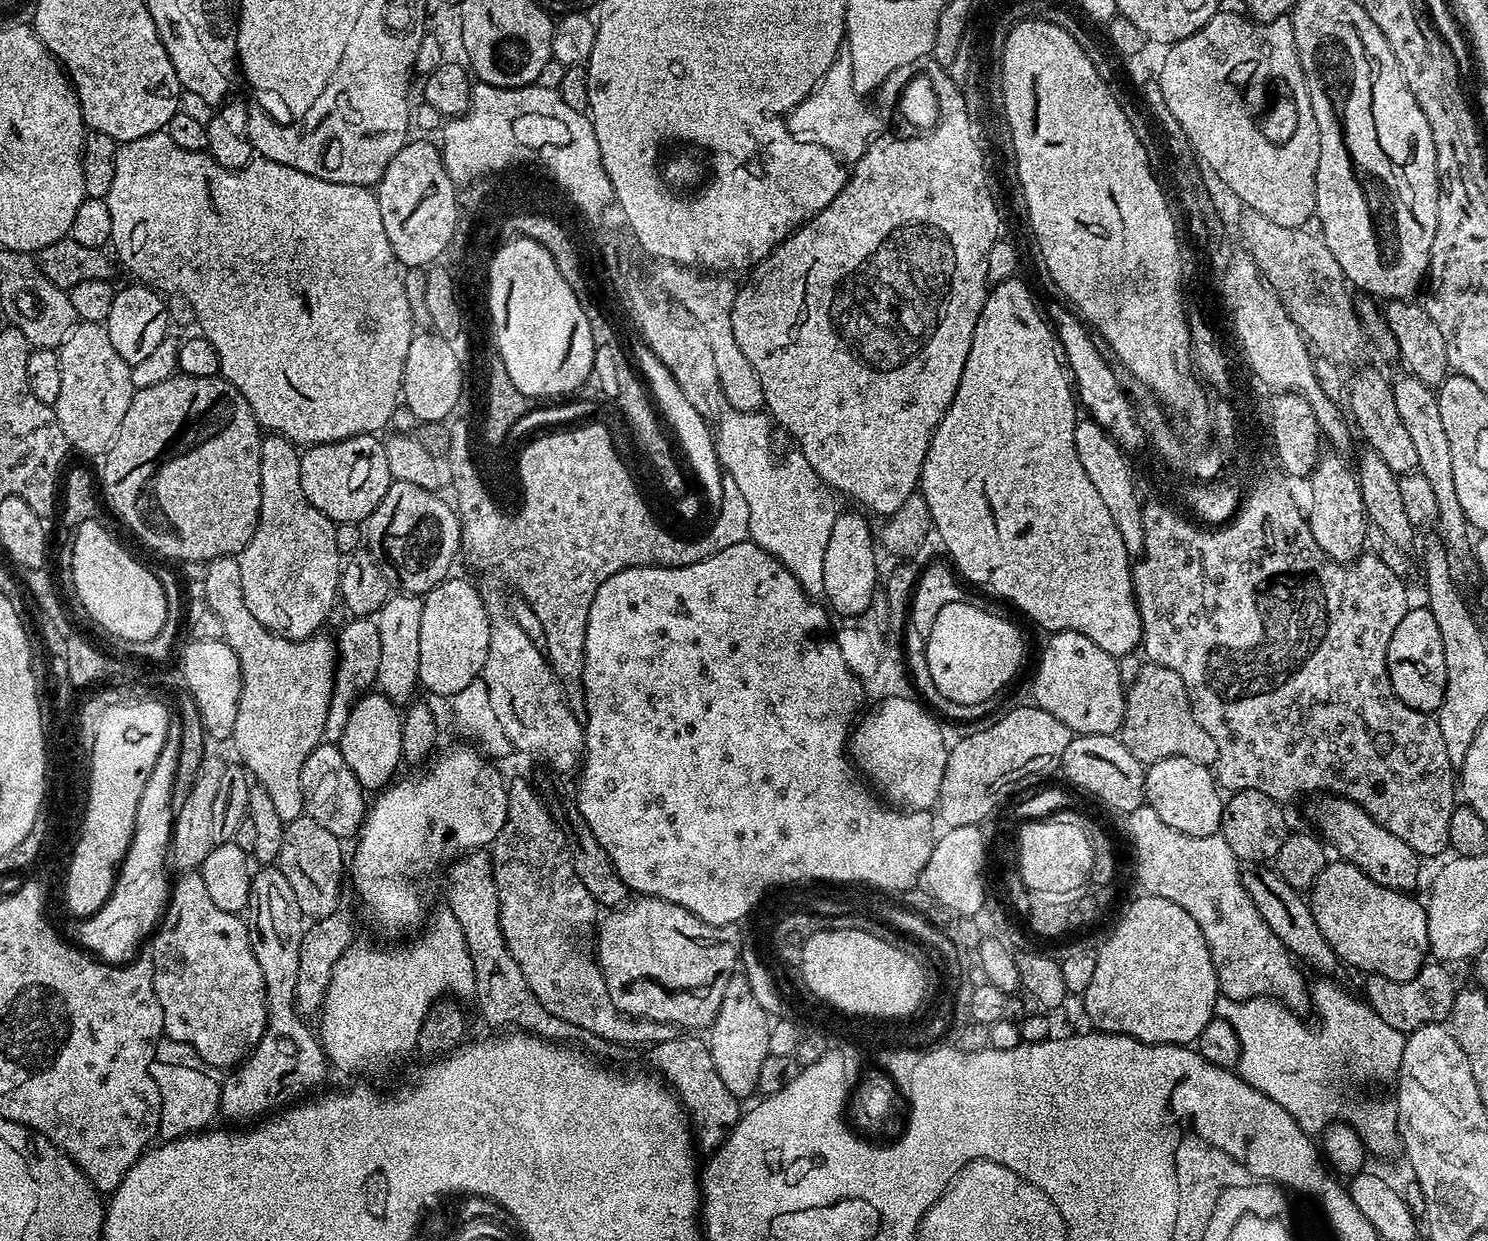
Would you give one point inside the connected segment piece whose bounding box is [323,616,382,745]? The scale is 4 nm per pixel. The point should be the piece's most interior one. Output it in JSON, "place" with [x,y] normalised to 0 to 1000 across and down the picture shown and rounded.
{"place":[241,523]}

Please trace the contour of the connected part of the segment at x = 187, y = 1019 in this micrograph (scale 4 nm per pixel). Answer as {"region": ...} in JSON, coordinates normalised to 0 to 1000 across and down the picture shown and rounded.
{"region":[[[130,702],[118,707],[106,748],[107,750],[101,755],[101,770],[103,801],[106,801],[109,811],[110,835],[127,840],[144,861],[158,861],[172,845],[180,823],[177,786],[176,778],[173,778],[173,772],[171,772],[169,757],[167,755],[167,745],[159,736],[147,733],[147,730],[141,727],[141,720],[138,720],[138,711],[136,711],[134,702]]]}

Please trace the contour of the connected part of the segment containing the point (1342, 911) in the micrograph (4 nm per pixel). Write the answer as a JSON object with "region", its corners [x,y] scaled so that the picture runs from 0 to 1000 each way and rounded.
{"region":[[[893,695],[880,716],[883,743],[901,778],[935,790],[950,788],[961,770],[958,729],[950,723],[924,712],[916,701],[905,695]]]}

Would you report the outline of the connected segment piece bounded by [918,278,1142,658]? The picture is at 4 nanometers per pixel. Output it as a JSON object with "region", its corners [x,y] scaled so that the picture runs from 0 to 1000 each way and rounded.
{"region":[[[685,224],[675,226],[669,230],[661,241],[659,255],[655,263],[652,285],[647,298],[647,308],[633,340],[626,347],[626,355],[624,360],[622,372],[620,376],[617,396],[621,400],[625,411],[628,431],[632,431],[632,435],[637,444],[636,450],[651,471],[662,471],[668,479],[678,483],[684,492],[689,493],[698,505],[702,506],[702,510],[724,509],[733,514],[733,517],[741,521],[743,527],[752,530],[767,521],[767,501],[766,493],[763,491],[763,479],[761,475],[761,454],[757,440],[754,440],[754,430],[751,430],[751,424],[749,424],[749,417],[746,417],[746,411],[743,411],[738,395],[735,395],[735,388],[733,388],[730,378],[724,370],[724,363],[722,363],[722,346],[724,338],[723,330],[724,331],[724,326],[722,322],[722,313],[714,293],[710,273],[705,259],[700,254],[700,249],[699,251],[696,249],[693,234]]]}

